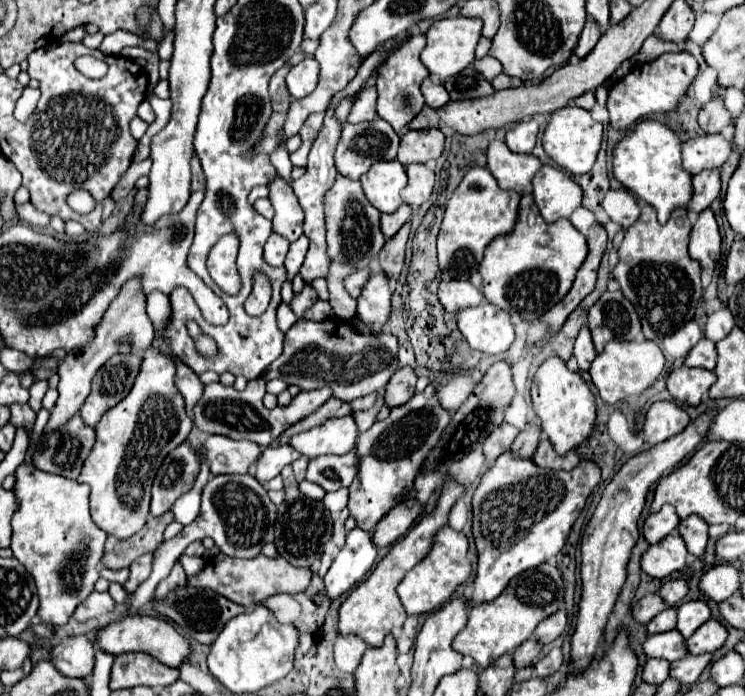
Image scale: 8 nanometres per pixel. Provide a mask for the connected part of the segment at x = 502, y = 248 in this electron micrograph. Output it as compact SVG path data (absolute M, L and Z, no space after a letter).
M524 195L514 231L508 237L496 237L484 251L480 263L484 297L506 313L520 315L524 321L540 319L570 291L586 255L586 237L568 219L558 219L554 223L544 221L532 195Z

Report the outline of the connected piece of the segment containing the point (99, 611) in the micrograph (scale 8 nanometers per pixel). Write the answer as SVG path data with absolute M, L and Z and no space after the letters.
M94 591L86 597L86 601L82 601L78 605L78 609L74 611L74 619L76 621L88 621L92 617L100 617L100 615L114 611L114 607L116 607L116 601L108 593Z

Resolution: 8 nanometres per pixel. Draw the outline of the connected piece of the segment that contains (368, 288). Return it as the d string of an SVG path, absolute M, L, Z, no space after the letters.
M372 271L362 289L362 295L358 297L358 317L372 325L372 333L380 333L390 315L392 289L388 277L384 275L386 273L382 271Z

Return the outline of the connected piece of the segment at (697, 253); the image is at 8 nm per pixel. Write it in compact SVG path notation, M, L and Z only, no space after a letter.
M710 209L700 213L690 233L690 257L706 269L714 269L722 255L722 237Z

